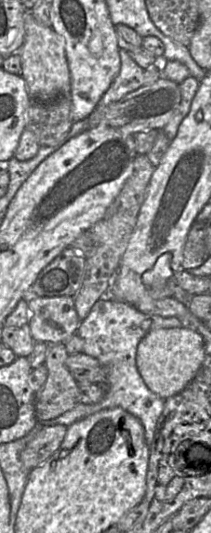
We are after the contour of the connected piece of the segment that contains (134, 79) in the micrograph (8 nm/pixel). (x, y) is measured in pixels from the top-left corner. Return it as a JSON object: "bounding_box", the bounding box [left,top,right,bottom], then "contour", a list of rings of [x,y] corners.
{"bounding_box":[98,49,144,106],"contour":[[[120,49],[119,56],[121,60],[120,71],[101,97],[98,103],[100,106],[118,101],[144,85],[144,69],[130,57],[127,51]]]}

